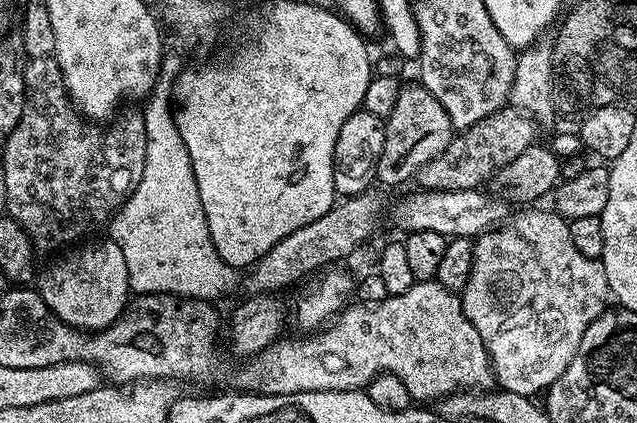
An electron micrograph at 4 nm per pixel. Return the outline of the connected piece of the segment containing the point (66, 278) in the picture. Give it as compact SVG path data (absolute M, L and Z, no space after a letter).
M110 238L95 239L68 247L62 254L48 259L51 261L44 268L42 265L37 276L39 297L51 313L61 318L61 322L84 330L109 327L127 307L132 291L126 261L117 242Z

